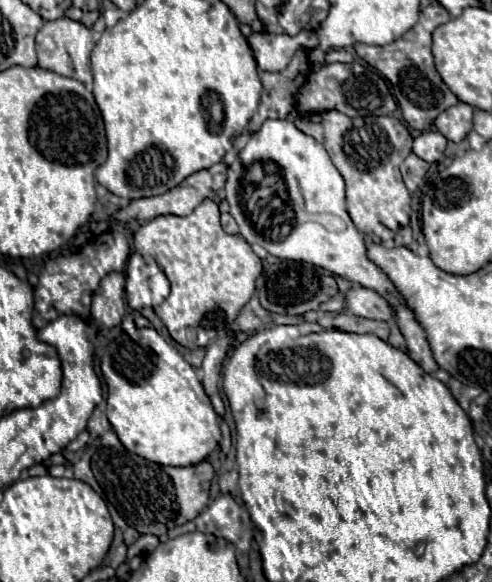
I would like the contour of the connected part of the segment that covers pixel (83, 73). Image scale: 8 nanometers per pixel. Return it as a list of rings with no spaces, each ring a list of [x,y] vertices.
[[[58,18],[46,22],[36,36],[36,52],[38,52],[38,66],[44,70],[52,70],[60,76],[74,78],[82,84],[92,84],[92,68],[90,68],[90,52],[94,48],[90,30],[80,22],[70,18]]]

